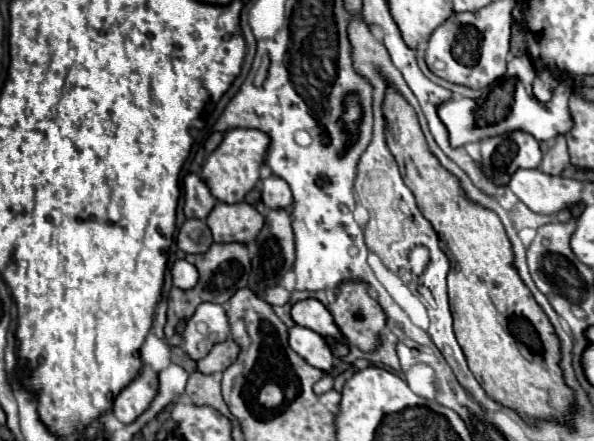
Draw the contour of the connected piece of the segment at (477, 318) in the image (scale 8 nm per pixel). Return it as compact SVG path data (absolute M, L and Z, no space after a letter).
M392 85L386 87L382 113L386 119L386 129L384 129L386 145L398 163L406 187L414 193L418 209L438 233L440 249L446 253L450 261L450 271L446 281L448 281L450 311L454 319L454 335L464 351L472 375L494 401L514 409L518 415L522 415L522 419L550 419L550 417L562 419L572 405L574 393L566 387L562 371L558 367L560 363L558 337L554 333L552 323L546 319L544 311L534 301L532 293L522 283L514 267L512 245L506 237L502 221L494 211L470 201L464 189L460 187L460 181L440 165L440 161L428 149L426 137L418 125L416 111Z

